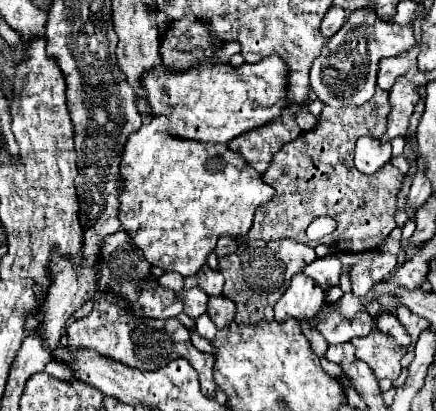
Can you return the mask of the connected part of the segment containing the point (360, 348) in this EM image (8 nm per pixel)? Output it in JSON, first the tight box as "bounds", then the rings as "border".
{"bounds":[350,328,404,382],"border":[[[374,328],[366,338],[352,338],[350,342],[356,348],[356,358],[364,360],[372,368],[376,380],[390,378],[394,382],[400,376],[400,356],[404,350],[394,344],[392,336]]]}

